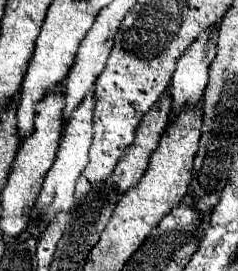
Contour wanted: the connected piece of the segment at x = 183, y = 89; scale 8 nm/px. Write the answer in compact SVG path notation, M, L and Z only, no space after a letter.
M217 26L211 32L203 32L189 48L179 56L177 70L173 74L169 92L173 98L171 118L183 108L201 104L203 90L207 86L207 70L217 52Z

